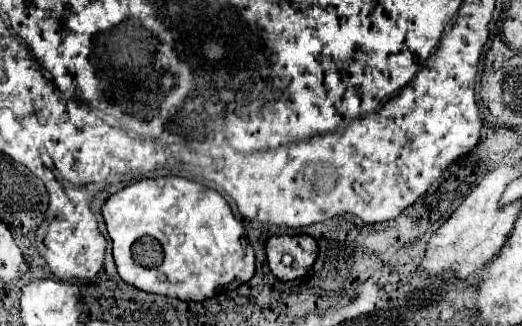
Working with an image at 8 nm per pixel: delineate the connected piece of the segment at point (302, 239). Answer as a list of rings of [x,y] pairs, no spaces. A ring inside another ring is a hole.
[[[273,236],[265,250],[273,276],[283,282],[305,276],[317,258],[317,244],[311,236]],[[283,256],[291,256],[291,262],[283,262]]]

